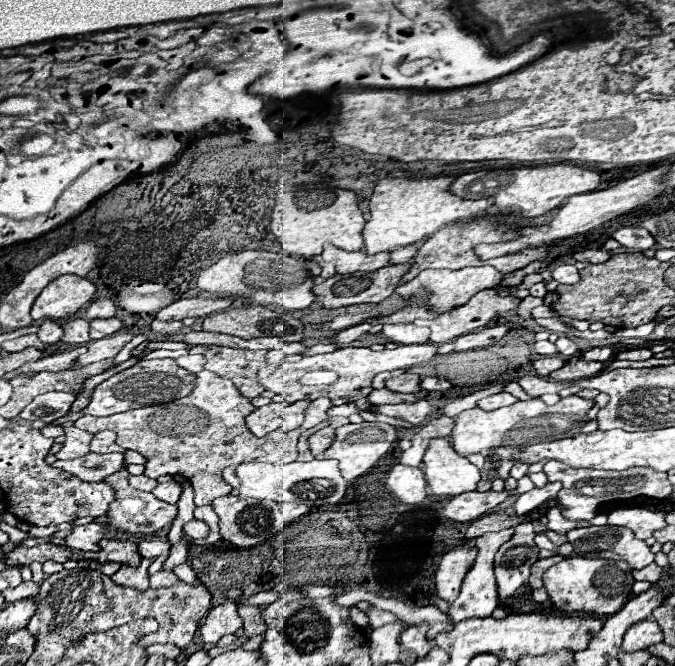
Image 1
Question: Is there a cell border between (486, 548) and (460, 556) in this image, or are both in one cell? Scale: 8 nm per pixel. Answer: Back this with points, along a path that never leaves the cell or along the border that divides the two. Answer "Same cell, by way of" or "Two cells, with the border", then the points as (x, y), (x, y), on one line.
Two cells, with the border (451, 604), (459, 596), (463, 579), (475, 562), (477, 548), (472, 544)

